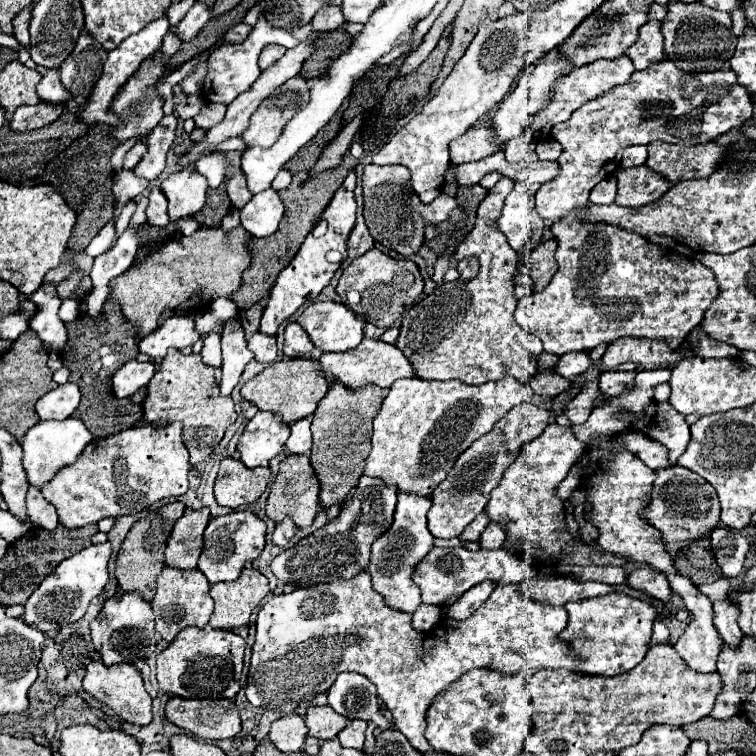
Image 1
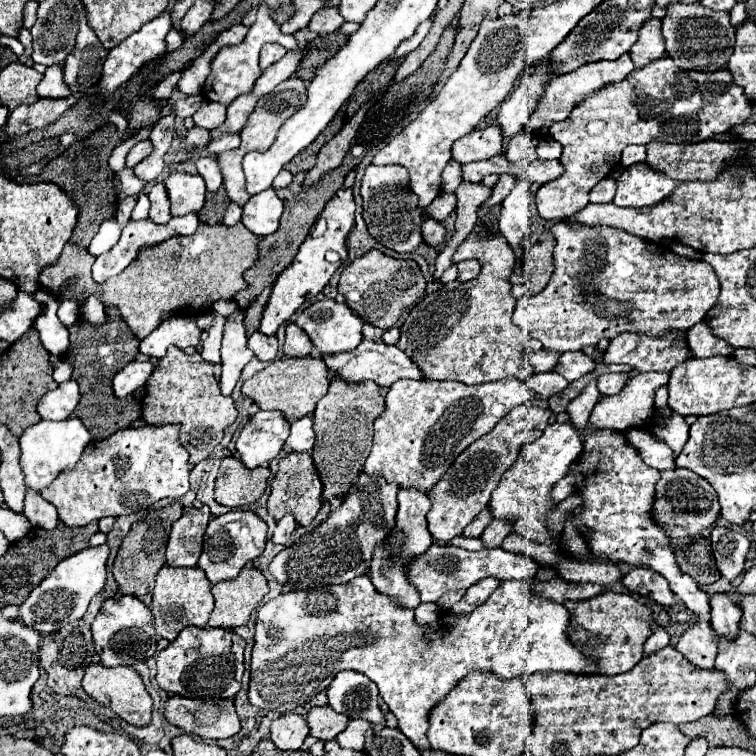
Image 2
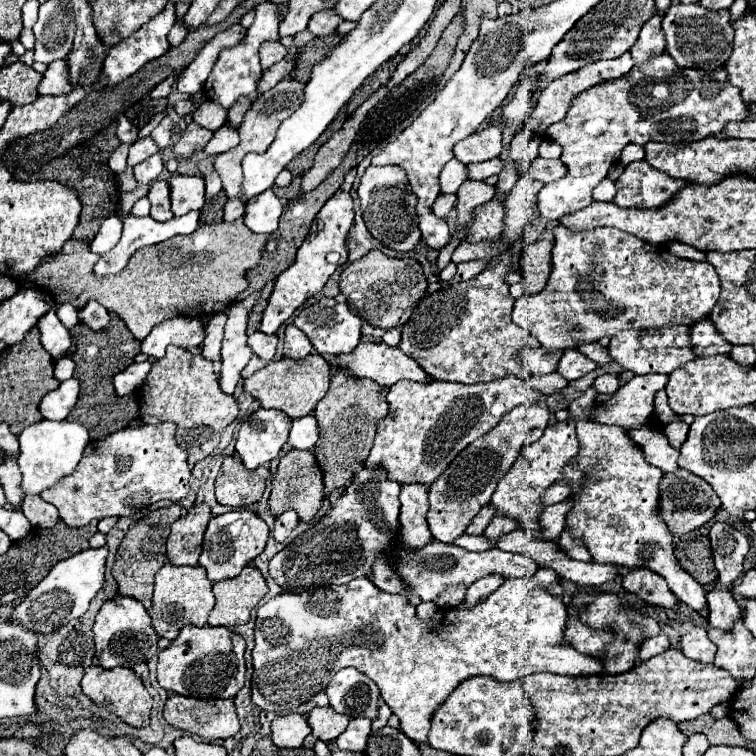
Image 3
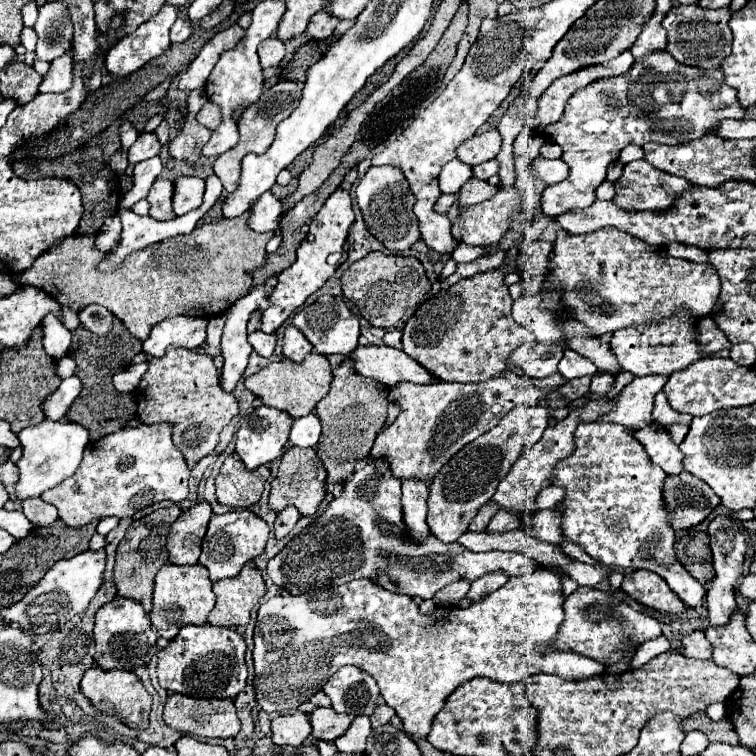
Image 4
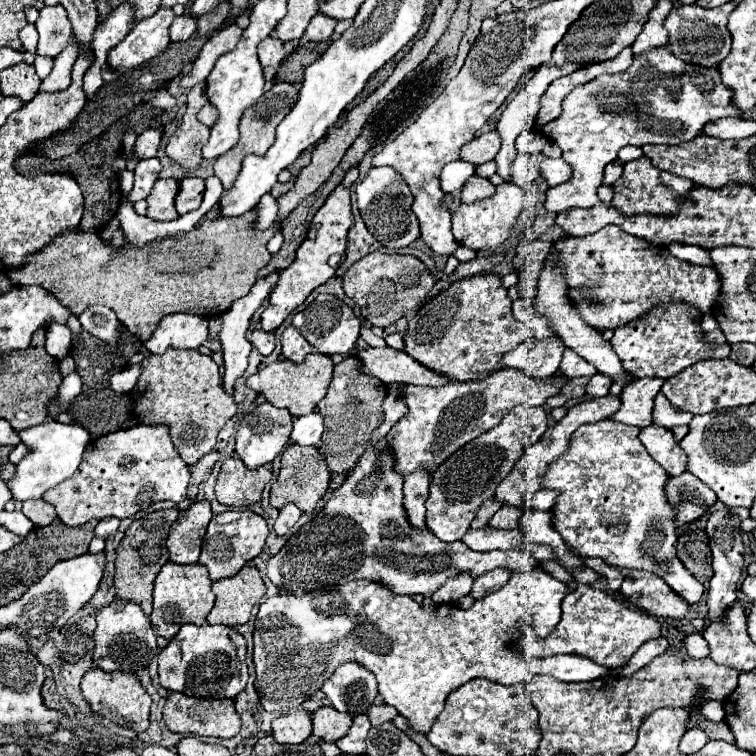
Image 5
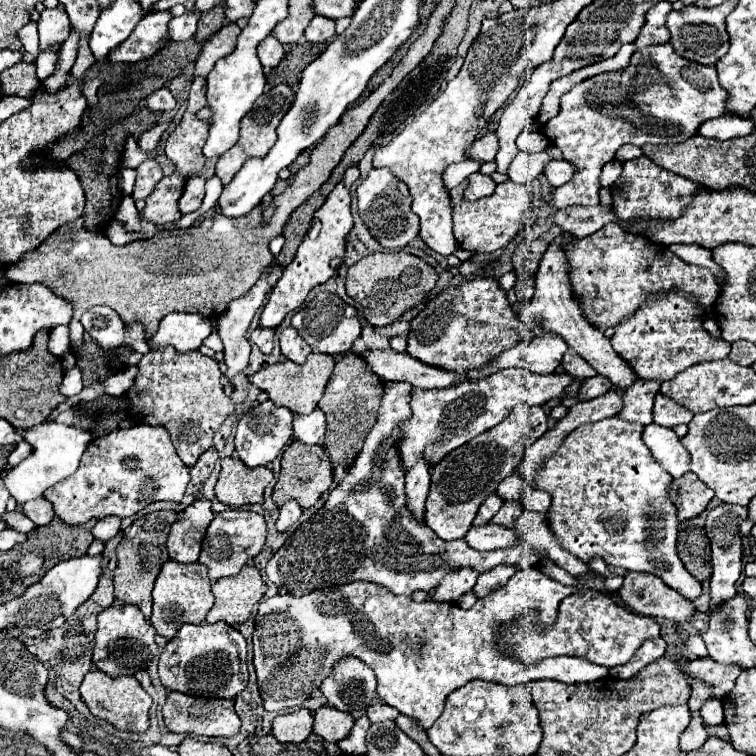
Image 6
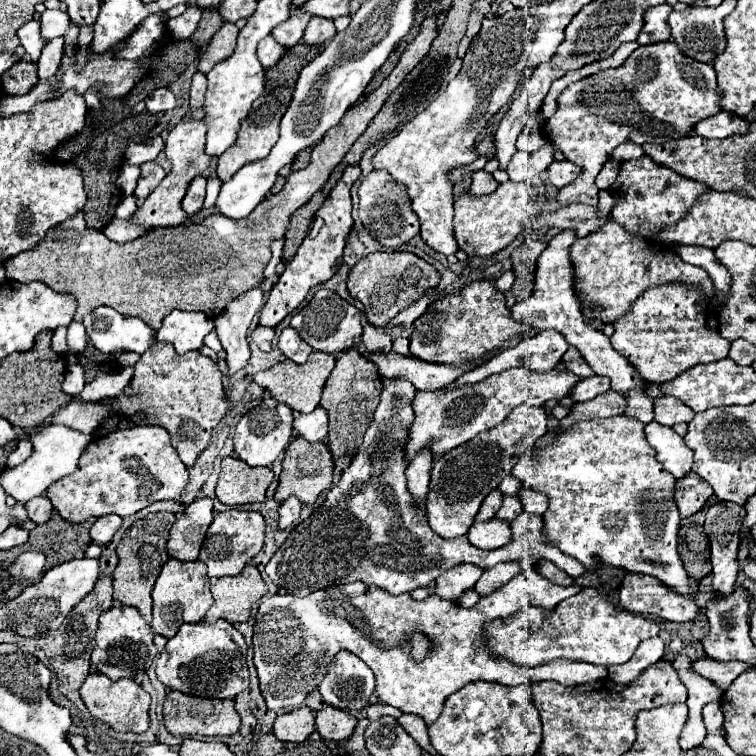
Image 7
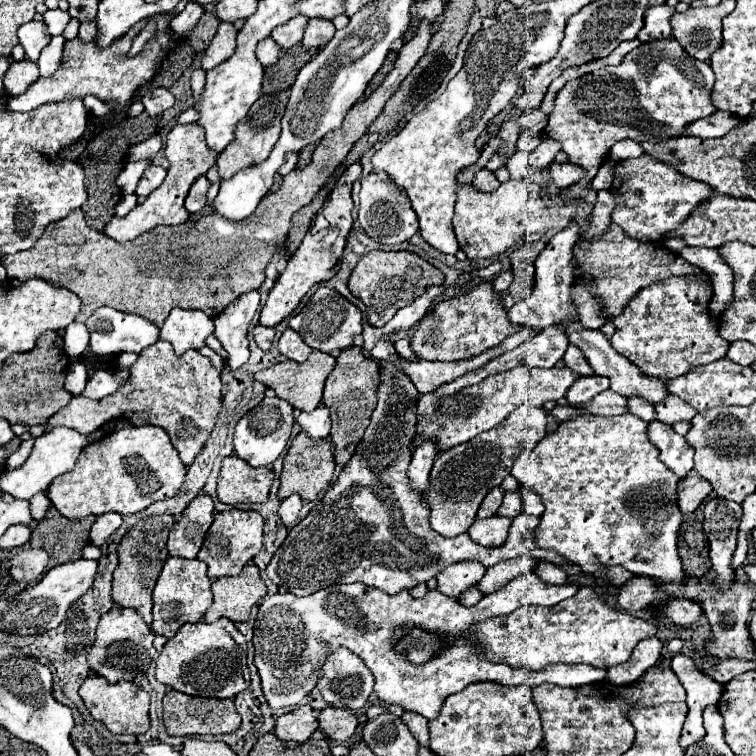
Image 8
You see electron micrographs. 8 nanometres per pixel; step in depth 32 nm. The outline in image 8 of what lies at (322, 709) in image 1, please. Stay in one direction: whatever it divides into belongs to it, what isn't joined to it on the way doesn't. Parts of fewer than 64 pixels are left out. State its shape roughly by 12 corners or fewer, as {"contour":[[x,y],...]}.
{"contour":[[328,706],[318,714],[318,728],[330,740],[348,742],[358,718]]}

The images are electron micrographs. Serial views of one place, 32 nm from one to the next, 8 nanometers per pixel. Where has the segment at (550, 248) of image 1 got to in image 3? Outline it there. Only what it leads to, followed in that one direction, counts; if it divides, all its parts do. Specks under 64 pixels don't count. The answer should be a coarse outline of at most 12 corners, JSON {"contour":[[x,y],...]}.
{"contour":[[552,242],[526,246],[526,294],[538,294],[552,272]]}

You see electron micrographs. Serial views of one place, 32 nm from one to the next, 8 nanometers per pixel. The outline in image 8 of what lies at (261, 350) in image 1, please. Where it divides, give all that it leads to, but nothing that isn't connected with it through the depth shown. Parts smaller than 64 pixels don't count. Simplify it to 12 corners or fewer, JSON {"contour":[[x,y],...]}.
{"contour":[[260,324],[252,330],[256,344],[270,350],[274,328]]}

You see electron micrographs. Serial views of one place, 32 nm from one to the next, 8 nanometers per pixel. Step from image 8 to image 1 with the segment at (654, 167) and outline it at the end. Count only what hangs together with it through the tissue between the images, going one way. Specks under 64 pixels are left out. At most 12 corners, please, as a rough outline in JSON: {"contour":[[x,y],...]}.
{"contour":[[648,166],[620,168],[618,206],[640,208],[672,182]]}

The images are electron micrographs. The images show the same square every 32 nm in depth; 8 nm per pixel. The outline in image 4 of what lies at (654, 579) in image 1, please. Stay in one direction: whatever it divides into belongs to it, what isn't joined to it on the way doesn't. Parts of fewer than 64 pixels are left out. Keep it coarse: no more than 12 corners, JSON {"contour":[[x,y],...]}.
{"contour":[[630,570],[622,590],[658,612],[682,616],[684,602],[650,570]]}

